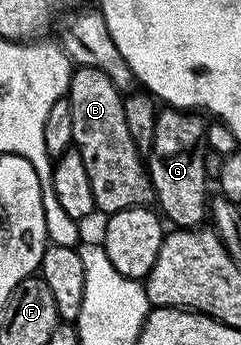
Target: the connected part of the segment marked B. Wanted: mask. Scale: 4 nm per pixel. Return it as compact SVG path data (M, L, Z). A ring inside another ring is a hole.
M82 65L74 68L73 77L69 80L68 99L71 103L71 124L73 126L73 145L79 151L79 155L83 155L83 167L87 167L87 179L91 179L91 195L95 195L95 203L97 209L102 214L108 215L110 213L118 213L127 207L135 207L136 205L148 206L154 200L153 184L149 182L149 175L147 172L146 162L143 160L143 154L135 147L135 143L131 143L131 131L127 131L127 115L123 115L123 107L125 102L123 100L122 90L115 87L115 83L107 75L103 75L103 71L99 71L95 67L87 67Z

